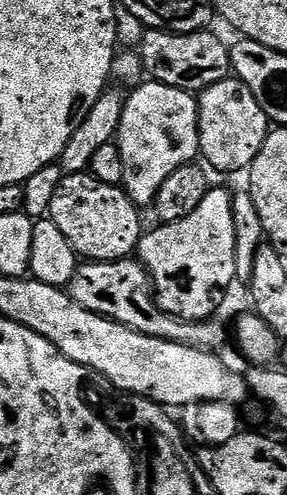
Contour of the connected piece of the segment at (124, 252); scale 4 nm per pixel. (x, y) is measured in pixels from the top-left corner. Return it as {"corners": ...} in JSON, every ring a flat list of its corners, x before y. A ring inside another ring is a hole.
{"corners":[[74,172,62,175,59,190,49,207,48,219,59,226,63,238,71,242,78,257,86,261,124,260,132,257,141,241,143,227,138,205,125,195,125,189,99,182,93,175]]}

